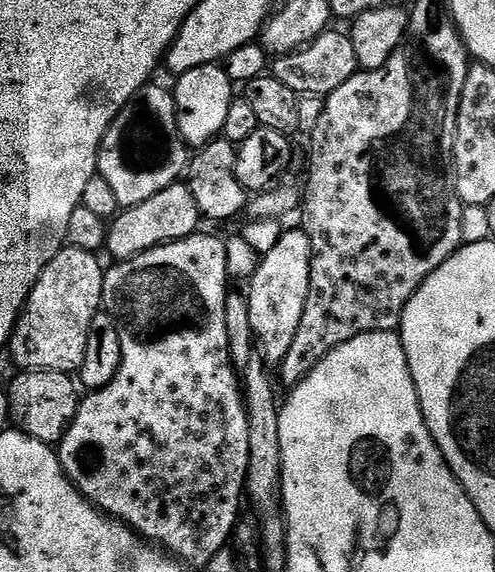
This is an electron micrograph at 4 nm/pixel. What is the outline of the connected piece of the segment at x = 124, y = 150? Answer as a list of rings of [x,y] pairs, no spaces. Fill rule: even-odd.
[[[142,86],[121,108],[121,112],[109,124],[102,144],[99,145],[98,177],[109,183],[117,195],[120,207],[136,206],[149,196],[157,196],[165,188],[176,185],[184,177],[189,165],[189,147],[179,131],[179,110],[175,106],[175,95],[163,86]]]

